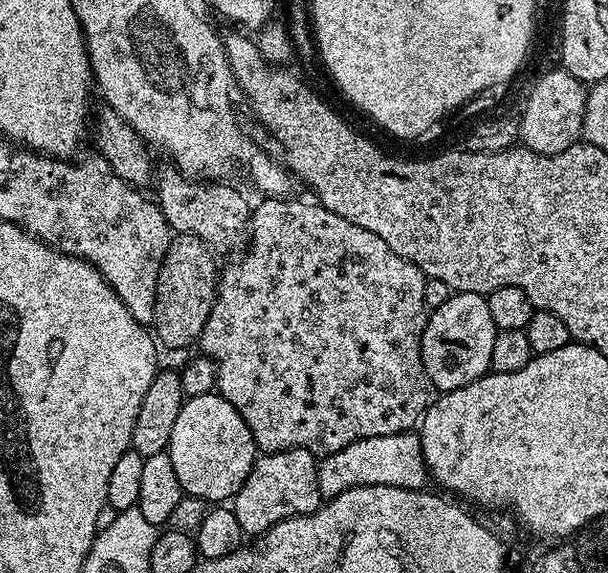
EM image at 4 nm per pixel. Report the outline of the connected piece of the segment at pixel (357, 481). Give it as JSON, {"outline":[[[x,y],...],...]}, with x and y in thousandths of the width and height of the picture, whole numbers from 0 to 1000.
{"outline":[[[676,752],[651,759],[618,759],[612,766],[592,766],[586,773],[572,773],[572,780],[551,791],[535,792],[523,805],[523,841],[530,866],[536,871],[594,846],[701,853],[704,827],[694,792],[692,761]]]}

